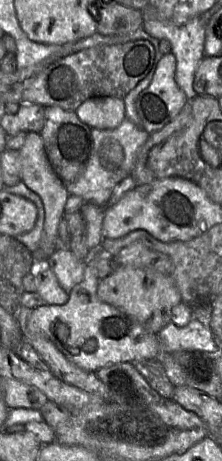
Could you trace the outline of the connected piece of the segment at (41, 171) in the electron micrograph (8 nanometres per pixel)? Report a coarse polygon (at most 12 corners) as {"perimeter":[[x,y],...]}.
{"perimeter":[[40,134],[19,150],[21,180],[42,200],[45,222],[34,269],[62,246],[58,226],[69,199]]}

